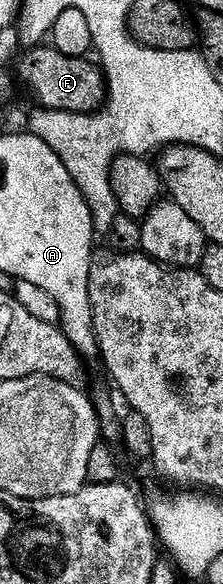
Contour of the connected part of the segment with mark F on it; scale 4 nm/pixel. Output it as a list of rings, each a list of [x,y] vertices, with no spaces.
[[[39,44],[28,49],[28,54],[23,59],[20,57],[19,78],[23,81],[23,86],[36,98],[38,105],[44,110],[64,110],[70,114],[91,114],[100,109],[105,101],[105,79],[94,61],[87,62],[86,57],[70,58],[47,44]]]

